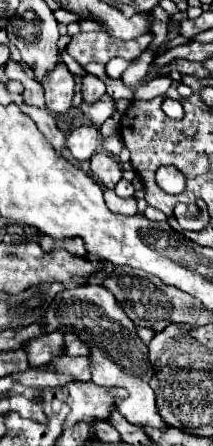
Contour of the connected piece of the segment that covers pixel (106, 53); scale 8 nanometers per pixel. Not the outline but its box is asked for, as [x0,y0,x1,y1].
[67,33,153,65]

